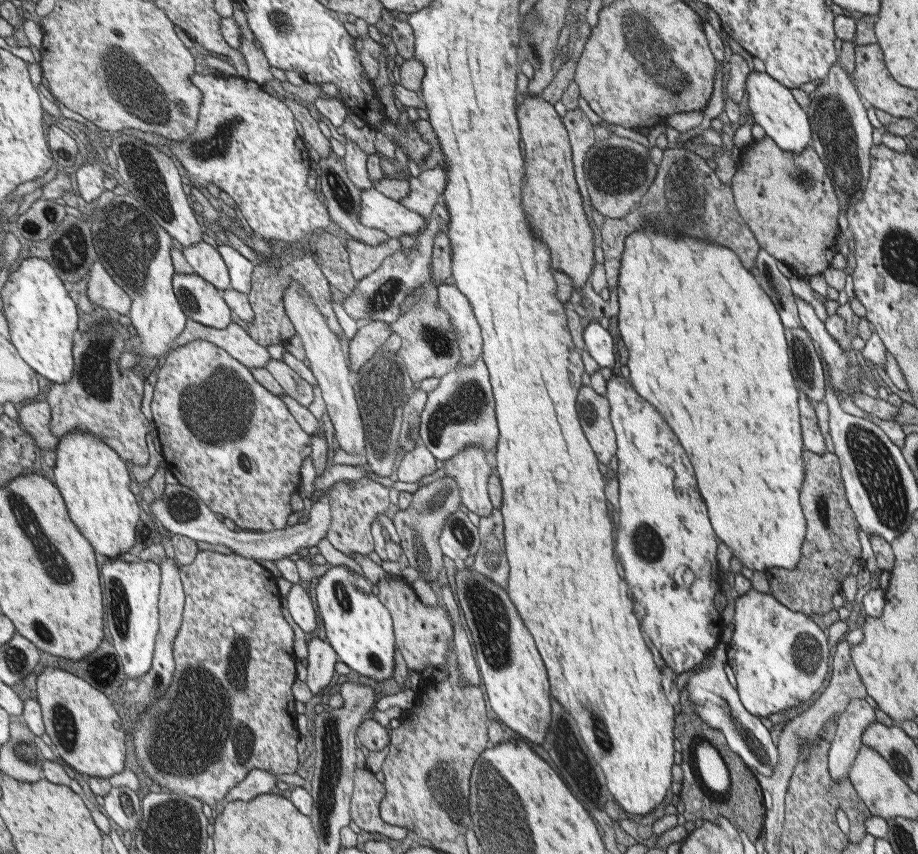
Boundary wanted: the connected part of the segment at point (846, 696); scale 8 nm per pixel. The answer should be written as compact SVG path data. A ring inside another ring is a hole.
M839 640L837 645L835 645L835 652L833 653L833 672L830 673L830 679L826 683L825 691L819 695L817 700L814 701L808 709L801 712L799 711L798 715L787 722L785 728L779 734L778 742L775 745L778 750L778 762L776 762L770 775L765 776L764 774L759 774L754 771L754 777L759 783L759 786L769 792L773 810L777 808L777 810L775 810L777 816L783 816L784 794L786 793L792 770L796 762L800 759L801 746L805 746L807 742L817 738L817 733L820 732L821 726L827 723L827 720L830 718L835 717L839 712L843 712L852 698L865 698L866 690L853 666L850 657L850 647L851 645L848 644L847 641Z

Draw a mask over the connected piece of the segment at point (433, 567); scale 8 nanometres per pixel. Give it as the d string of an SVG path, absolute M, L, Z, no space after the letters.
M443 476L431 484L418 487L416 492L411 494L411 498L407 509L403 512L397 512L393 522L397 524L397 520L401 520L405 526L409 526L407 530L413 532L413 536L409 538L409 550L414 552L403 552L402 558L405 557L408 566L415 568L418 576L431 585L437 580L437 576L443 568L441 559L443 556L438 546L438 536L446 519L458 510L460 505L459 488L451 478Z

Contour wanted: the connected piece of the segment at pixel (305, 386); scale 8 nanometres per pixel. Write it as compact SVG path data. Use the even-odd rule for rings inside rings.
M272 358L266 368L279 381L289 396L296 398L303 406L307 407L313 404L313 398L315 398L313 385L284 360Z

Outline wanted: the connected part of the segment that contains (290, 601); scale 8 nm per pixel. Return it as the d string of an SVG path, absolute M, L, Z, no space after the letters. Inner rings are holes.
M294 584L286 596L286 604L295 623L304 632L313 632L317 628L317 612L313 606L313 598L299 584Z

